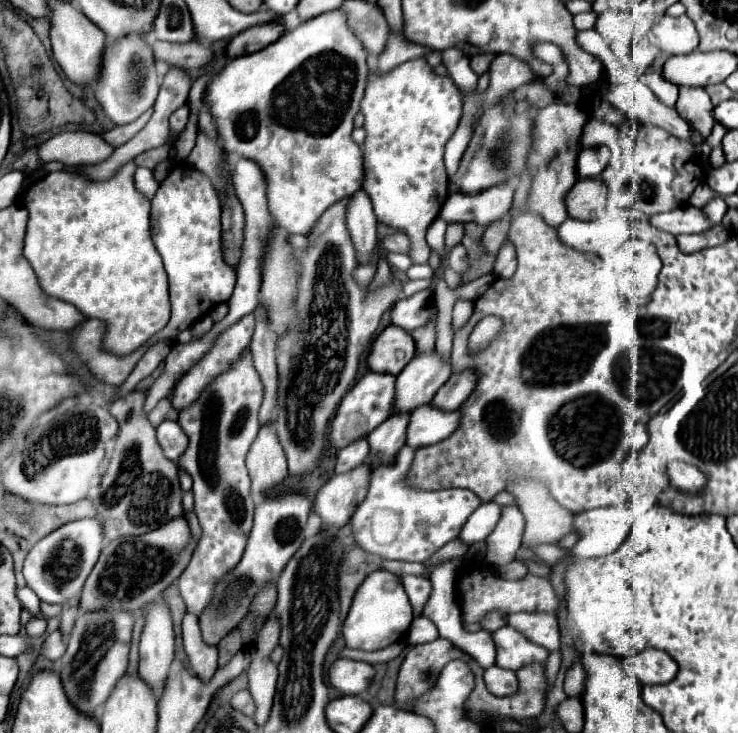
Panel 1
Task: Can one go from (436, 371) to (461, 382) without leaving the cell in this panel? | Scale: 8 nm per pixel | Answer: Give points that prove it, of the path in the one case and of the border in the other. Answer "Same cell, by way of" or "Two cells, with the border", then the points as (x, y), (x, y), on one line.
Two cells, with the border (432, 402), (433, 397), (435, 397), (435, 395), (439, 392), (439, 389), (451, 378), (451, 375), (454, 372)

